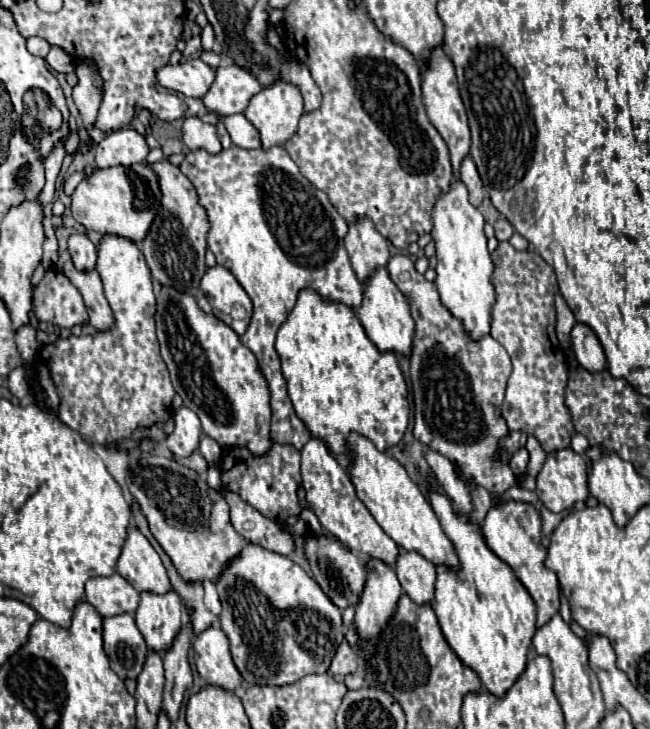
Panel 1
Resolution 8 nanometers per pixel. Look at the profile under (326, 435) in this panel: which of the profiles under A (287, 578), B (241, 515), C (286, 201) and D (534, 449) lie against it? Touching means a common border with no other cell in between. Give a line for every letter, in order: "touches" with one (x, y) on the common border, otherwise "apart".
A: apart
B: apart
C: touches (280, 357)
D: apart

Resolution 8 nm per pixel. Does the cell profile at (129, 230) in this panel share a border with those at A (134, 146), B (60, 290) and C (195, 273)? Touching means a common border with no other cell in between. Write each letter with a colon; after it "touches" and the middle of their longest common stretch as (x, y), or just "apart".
A: touches (119, 164)
B: apart
C: touches (160, 203)

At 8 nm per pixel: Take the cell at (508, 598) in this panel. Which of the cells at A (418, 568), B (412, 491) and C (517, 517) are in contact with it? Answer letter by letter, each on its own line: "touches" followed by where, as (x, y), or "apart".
A: touches (433, 586)
B: touches (449, 539)
C: touches (514, 574)

